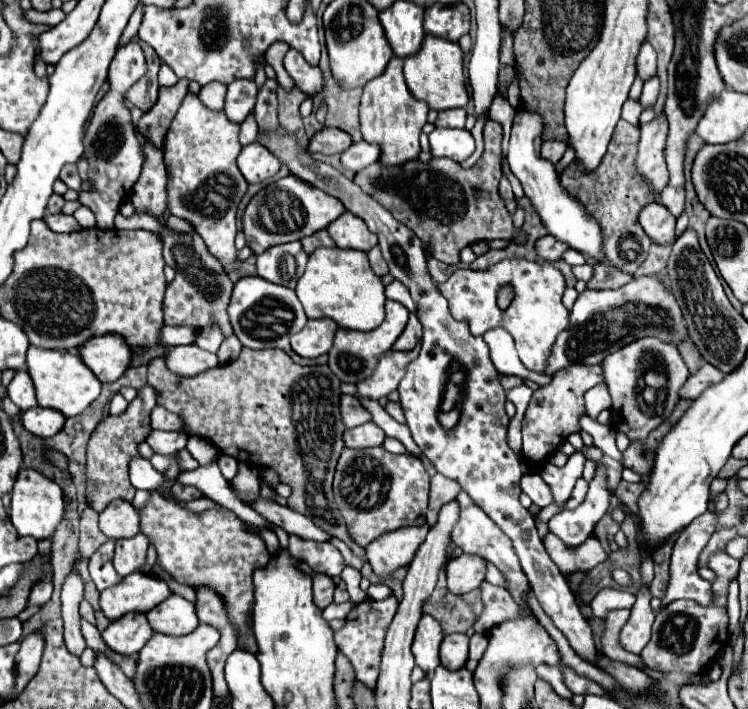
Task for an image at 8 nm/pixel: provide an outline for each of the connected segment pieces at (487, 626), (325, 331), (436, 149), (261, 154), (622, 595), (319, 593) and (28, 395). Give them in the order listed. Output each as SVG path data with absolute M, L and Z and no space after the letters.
M483 582L481 590L483 590L485 608L483 608L477 624L473 626L475 632L487 632L487 630L491 630L491 626L495 626L499 622L515 620L525 614L523 608L511 598L511 594L505 588Z
M331 318L307 320L307 326L291 336L291 348L303 358L317 358L331 350L335 332L337 324Z
M435 128L429 134L431 156L447 156L455 162L463 162L475 152L475 140L471 132L463 128Z
M257 142L245 146L237 158L237 166L249 184L263 182L275 176L281 168L281 162Z
M605 588L601 590L593 602L591 602L591 612L597 618L605 618L605 614L609 610L617 610L617 608L633 608L635 604L635 596L627 590L613 590L613 588Z
M325 574L313 576L313 602L319 610L325 610L333 602L333 592L335 592L335 584L329 576Z
M19 370L19 372L15 374L15 378L11 380L11 384L7 386L7 394L9 394L9 398L11 398L21 410L27 410L27 408L37 406L35 388L33 388L33 382L31 382L27 370Z

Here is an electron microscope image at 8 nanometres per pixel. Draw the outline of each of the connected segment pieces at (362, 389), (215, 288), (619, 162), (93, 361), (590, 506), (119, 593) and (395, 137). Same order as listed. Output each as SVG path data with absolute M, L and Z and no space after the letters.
M420 341L417 346L407 352L399 352L389 350L387 354L383 354L381 364L375 368L375 374L371 374L369 378L365 378L363 382L357 384L357 390L363 398L371 398L371 400L379 400L387 394L391 394L393 390L397 390L403 374L405 374L405 366L416 358L420 350Z
M187 232L179 236L163 236L163 258L165 264L169 264L177 272L175 280L167 286L165 300L163 300L165 324L195 326L197 330L201 330L203 326L217 322L223 334L231 336L233 328L229 324L227 306L229 306L233 282L229 280L227 270L223 270L223 266L207 252L205 242L195 232Z
M621 120L615 128L615 134L609 142L609 150L603 156L599 168L593 174L583 174L575 162L563 172L561 182L563 188L567 188L567 194L573 194L573 198L579 198L583 206L587 206L587 214L595 214L595 220L599 222L603 230L603 252L607 254L607 260L627 272L635 274L635 270L643 264L647 258L651 238L643 232L639 226L639 210L647 206L649 202L659 202L659 196L653 196L649 188L643 184L639 176L635 176L635 156L637 156L637 144L639 144L639 126L631 126L629 122Z
M117 334L95 336L79 346L79 358L101 382L113 382L129 368L131 348Z
M599 468L595 472L593 482L589 484L585 502L575 510L563 510L549 520L549 530L555 536L559 536L565 544L569 546L583 544L593 534L595 524L609 510L611 492L605 488L605 482L607 482L605 468Z
M129 574L121 578L119 584L107 588L101 592L99 604L101 612L113 622L125 616L127 612L149 612L159 602L163 602L167 596L171 596L169 586L153 576L153 574Z
M393 56L391 62L387 64L385 72L365 84L359 110L361 110L363 140L381 144L381 150L383 150L381 162L385 166L397 166L407 160L415 160L419 156L419 152L421 152L419 134L427 122L429 106L427 106L427 102L417 100L405 86L403 60L399 56Z

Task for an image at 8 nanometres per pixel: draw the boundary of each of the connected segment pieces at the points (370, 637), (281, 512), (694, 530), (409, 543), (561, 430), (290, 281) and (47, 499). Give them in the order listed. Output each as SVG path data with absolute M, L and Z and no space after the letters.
M391 594L387 600L371 600L365 598L363 602L359 602L349 616L345 618L345 626L341 630L335 632L335 644L337 648L349 658L353 670L355 670L355 680L361 682L365 688L375 690L377 684L377 672L379 672L379 650L384 647L382 636L390 625L390 620L395 616L399 602L397 598Z
M259 498L257 502L253 502L253 508L263 518L267 518L271 524L283 528L287 534L295 534L303 540L315 540L315 542L329 542L333 538L325 530L319 530L319 526L315 526L311 522L311 518L307 518L305 514L299 514L291 508L285 508L281 504L277 504L277 502Z
M723 492L723 494L719 494L719 496L717 496L717 500L715 500L715 504L717 504L715 514L707 510L705 514L701 514L699 518L695 518L695 520L693 520L687 528L683 528L683 530L679 532L679 538L677 538L677 542L675 542L673 556L671 556L669 584L667 584L665 596L663 596L663 600L661 600L661 608L663 608L663 606L667 606L667 604L671 604L673 600L681 600L681 598L695 600L695 602L699 602L699 604L703 604L703 606L709 606L709 604L711 604L711 600L713 600L711 584L709 584L707 580L699 578L699 574L697 574L697 556L701 554L701 550L705 548L707 540L711 538L711 534L713 534L713 530L715 530L717 514L719 514L723 508L727 508L727 494L725 494L725 492Z
M399 528L375 538L365 550L373 572L379 576L389 576L393 570L407 566L415 556L415 550L423 544L429 528Z
M569 366L559 370L547 386L533 392L529 408L523 418L523 456L539 462L553 454L571 432L579 432L579 418L585 414L585 392L603 382L603 366Z
M287 242L257 256L257 274L273 284L295 288L305 272L305 264L307 254L303 252L301 242Z
M21 468L17 482L11 490L11 522L17 528L21 536L33 536L37 540L51 538L57 524L63 520L65 512L65 502L63 502L63 490L57 482L41 474L39 470L33 468Z

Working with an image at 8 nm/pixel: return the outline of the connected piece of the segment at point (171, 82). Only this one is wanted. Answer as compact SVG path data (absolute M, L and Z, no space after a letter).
M163 64L161 70L159 70L159 84L165 86L165 88L169 88L169 86L175 86L177 80L179 80L179 78L177 78L177 76Z

